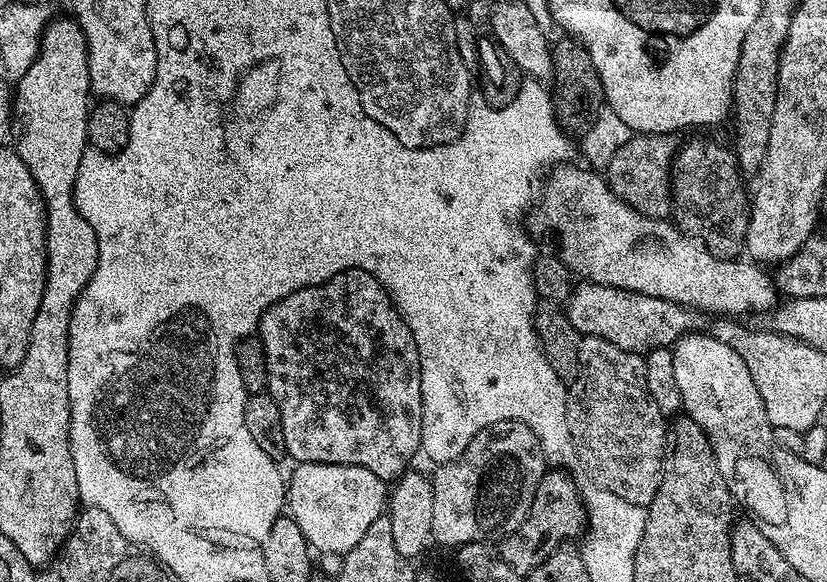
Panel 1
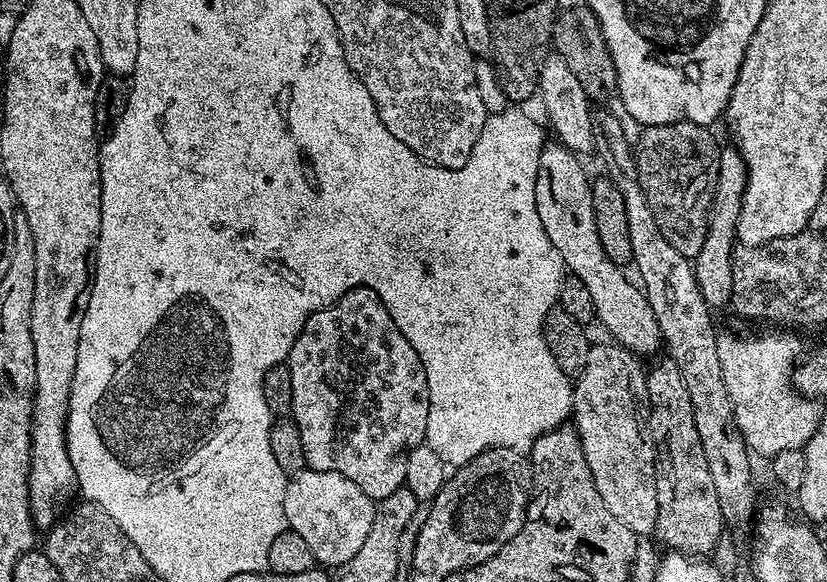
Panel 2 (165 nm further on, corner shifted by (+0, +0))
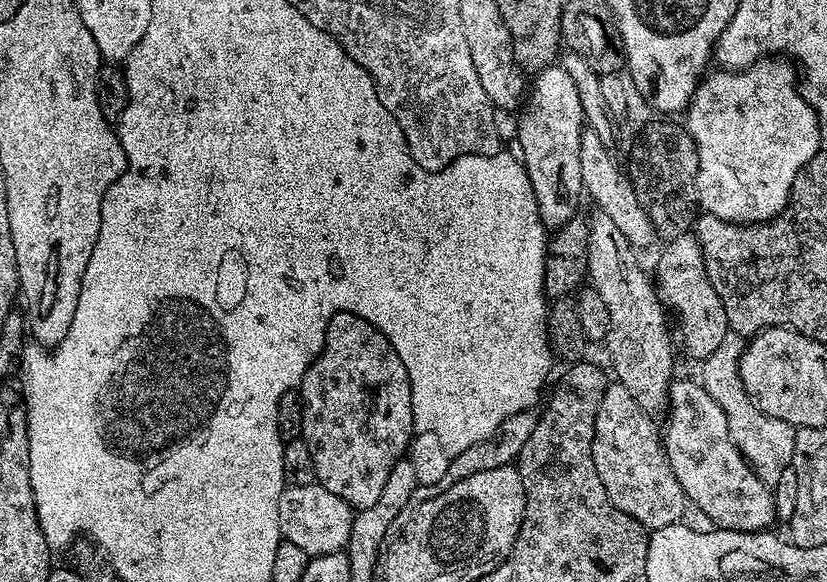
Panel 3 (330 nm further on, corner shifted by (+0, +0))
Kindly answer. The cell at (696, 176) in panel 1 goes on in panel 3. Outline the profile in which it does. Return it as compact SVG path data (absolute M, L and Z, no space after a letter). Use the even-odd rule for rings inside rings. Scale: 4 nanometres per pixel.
M672 122L650 123L632 146L626 172L638 200L648 210L659 239L667 242L691 231L699 209L696 194L698 152L687 127Z

